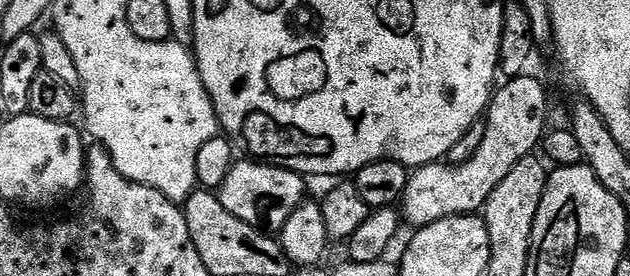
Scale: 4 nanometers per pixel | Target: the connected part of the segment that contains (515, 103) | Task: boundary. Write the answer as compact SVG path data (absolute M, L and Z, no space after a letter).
M532 74L514 76L505 79L495 89L491 104L488 105L486 123L484 124L484 137L482 146L465 164L449 164L437 162L435 164L423 164L421 168L415 169L408 177L408 185L404 191L402 201L402 216L405 221L413 224L413 229L419 230L439 220L445 220L448 216L466 216L476 214L483 209L485 202L494 194L498 182L518 166L526 157L533 155L541 147L546 135L548 124L548 92L540 80L535 80Z

